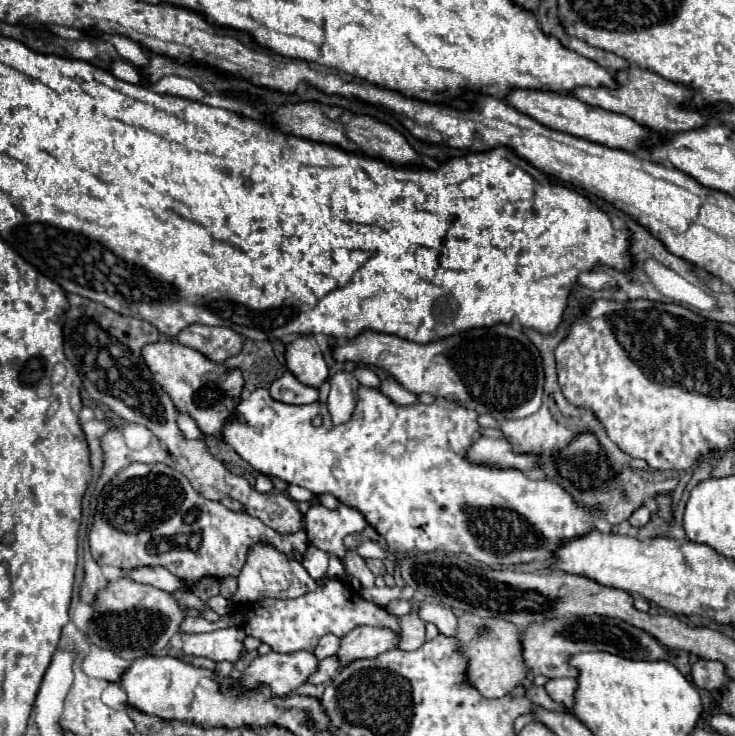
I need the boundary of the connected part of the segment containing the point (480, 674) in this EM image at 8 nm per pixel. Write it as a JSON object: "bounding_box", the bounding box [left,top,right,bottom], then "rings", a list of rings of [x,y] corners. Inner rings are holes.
{"bounding_box":[456,613,530,697],"rings":[[[472,613],[458,617],[456,637],[468,655],[468,681],[484,697],[504,697],[530,677],[528,671],[524,671],[524,659],[520,659],[520,631],[522,629],[518,629],[514,623],[508,623],[506,619],[484,619]]]}

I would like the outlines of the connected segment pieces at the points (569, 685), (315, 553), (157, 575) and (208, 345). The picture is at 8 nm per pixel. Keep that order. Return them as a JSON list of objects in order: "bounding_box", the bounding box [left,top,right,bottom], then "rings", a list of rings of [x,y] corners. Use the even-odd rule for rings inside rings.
[{"bounding_box":[546,679,576,709],"rings":[[[550,679],[546,683],[548,695],[562,703],[566,709],[574,707],[574,693],[576,693],[576,679]]]},{"bounding_box":[302,545,328,579],"rings":[[[308,545],[306,553],[302,555],[302,567],[310,573],[312,579],[322,579],[328,571],[328,553],[320,551],[314,545]]]},{"bounding_box":[126,567,184,593],"rings":[[[140,567],[140,569],[128,571],[126,575],[138,583],[148,583],[148,585],[168,591],[168,593],[178,593],[184,587],[184,581],[178,579],[176,575],[172,575],[166,567]]]},{"bounding_box":[176,323,244,363],"rings":[[[198,323],[184,327],[180,335],[176,335],[176,341],[220,363],[232,355],[238,355],[244,345],[242,335],[238,335],[236,331],[228,327],[208,327],[208,325],[198,325]]]}]

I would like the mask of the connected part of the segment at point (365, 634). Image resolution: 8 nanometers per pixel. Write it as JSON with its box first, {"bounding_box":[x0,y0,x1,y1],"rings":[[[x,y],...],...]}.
{"bounding_box":[338,627,402,667],"rings":[[[356,627],[352,629],[338,649],[342,667],[354,659],[370,659],[388,649],[394,649],[402,641],[402,635],[388,631],[388,627]]]}

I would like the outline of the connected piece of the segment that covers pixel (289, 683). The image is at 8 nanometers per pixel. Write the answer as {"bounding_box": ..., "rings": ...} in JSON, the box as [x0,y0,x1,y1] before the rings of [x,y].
{"bounding_box":[242,651,318,695],"rings":[[[276,651],[256,657],[242,675],[244,689],[256,689],[258,683],[272,687],[272,695],[290,695],[296,687],[308,681],[318,669],[318,659],[312,651],[296,651],[296,655],[280,655]]]}

